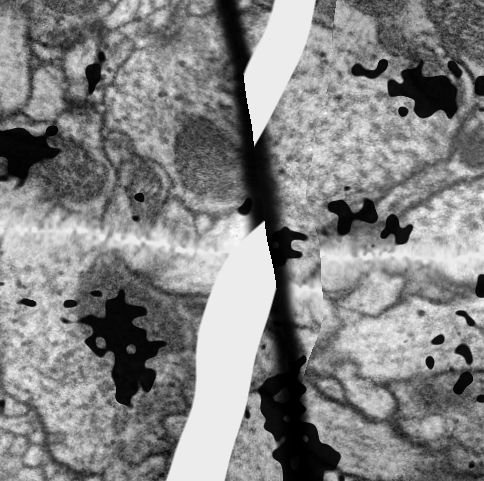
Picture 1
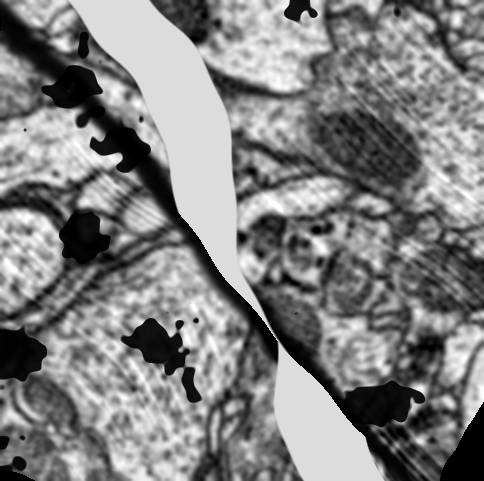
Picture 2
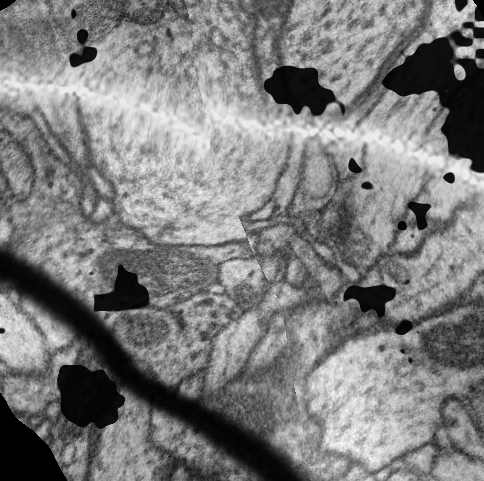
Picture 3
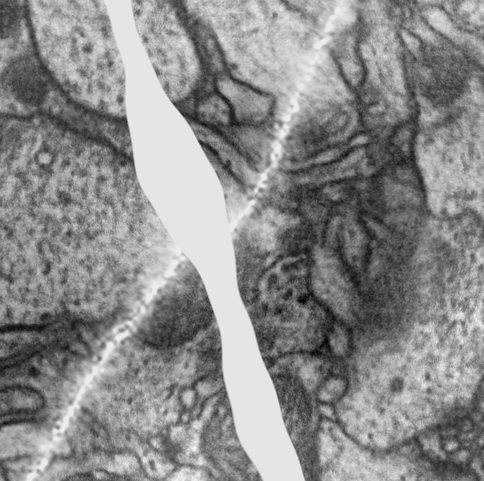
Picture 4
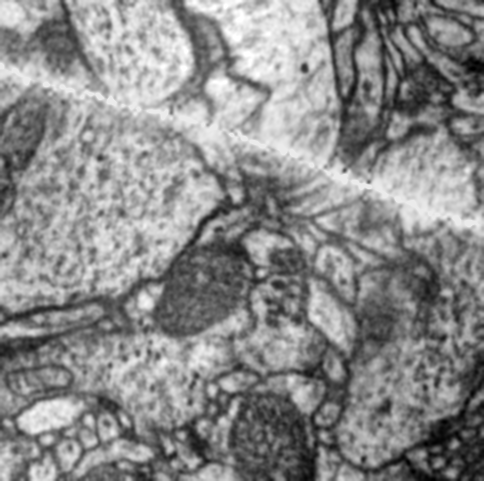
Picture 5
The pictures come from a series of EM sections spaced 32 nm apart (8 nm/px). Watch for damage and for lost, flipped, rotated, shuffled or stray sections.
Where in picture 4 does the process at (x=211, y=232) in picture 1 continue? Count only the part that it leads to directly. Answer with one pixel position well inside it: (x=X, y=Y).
(x=274, y=232)

